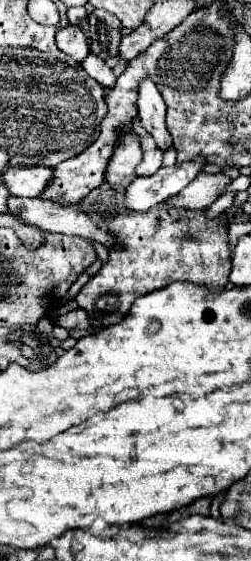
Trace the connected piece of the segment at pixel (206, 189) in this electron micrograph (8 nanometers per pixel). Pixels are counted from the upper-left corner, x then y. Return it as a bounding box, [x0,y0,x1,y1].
[168,173,232,209]

